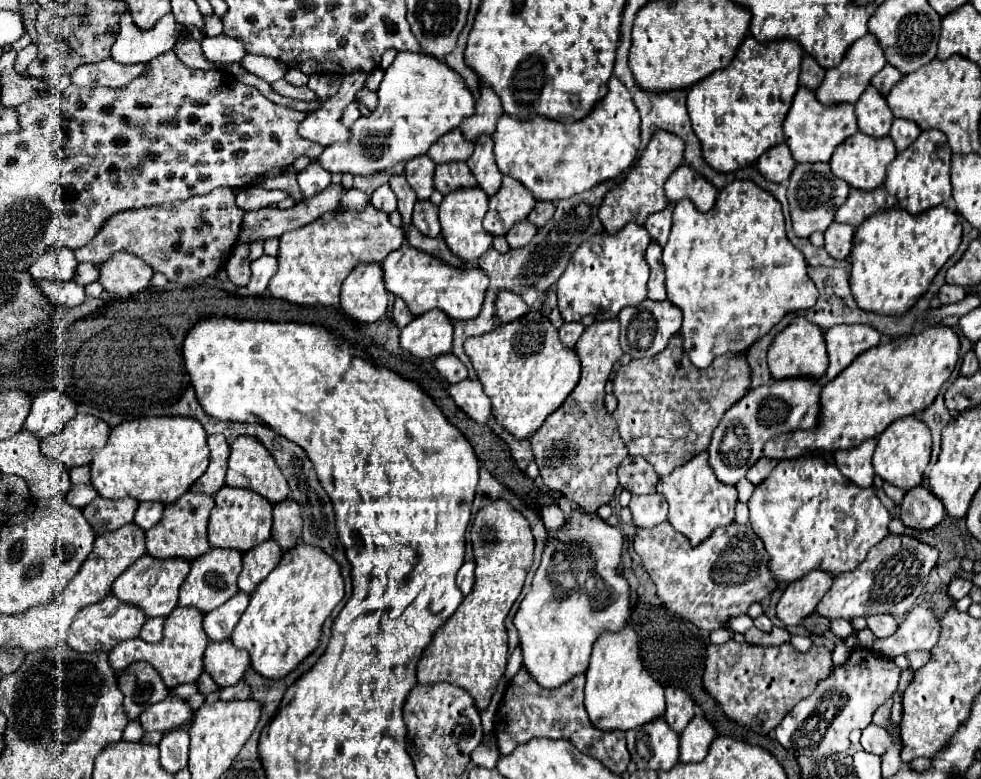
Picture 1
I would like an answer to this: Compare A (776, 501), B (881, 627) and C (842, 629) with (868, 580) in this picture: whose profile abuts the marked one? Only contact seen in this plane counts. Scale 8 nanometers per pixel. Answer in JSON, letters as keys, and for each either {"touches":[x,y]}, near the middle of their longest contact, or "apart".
{"A":{"touches":[863,559]},"B":{"touches":[882,613]},"C":{"touches":[840,617]}}

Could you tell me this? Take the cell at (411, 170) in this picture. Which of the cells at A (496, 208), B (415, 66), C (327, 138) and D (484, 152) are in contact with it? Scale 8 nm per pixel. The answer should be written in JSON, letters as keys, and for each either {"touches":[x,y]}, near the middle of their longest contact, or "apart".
{"A":"apart","B":{"touches":[415,156]},"C":"apart","D":"apart"}

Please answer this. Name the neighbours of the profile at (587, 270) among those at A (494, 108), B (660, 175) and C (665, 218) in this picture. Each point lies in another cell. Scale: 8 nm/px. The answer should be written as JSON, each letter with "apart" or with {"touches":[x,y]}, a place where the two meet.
{"A":"apart","B":{"touches":[623,226]},"C":{"touches":[647,232]}}

